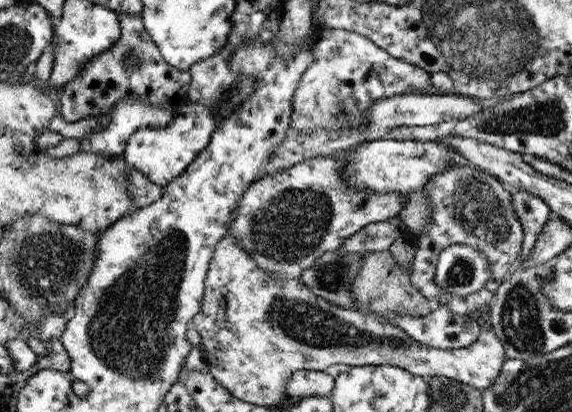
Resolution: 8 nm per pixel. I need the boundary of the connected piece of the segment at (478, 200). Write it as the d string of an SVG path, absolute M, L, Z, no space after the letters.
M460 161L458 166L430 177L430 181L420 189L431 206L429 220L424 228L416 231L404 228L402 234L414 247L410 284L432 306L437 307L437 302L444 302L444 295L438 293L433 278L438 255L448 246L466 245L482 252L488 259L490 271L483 288L490 294L495 294L503 276L510 272L522 248L523 232L510 205L509 192L504 187L505 184L494 175L474 167L469 161Z

